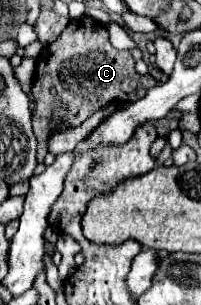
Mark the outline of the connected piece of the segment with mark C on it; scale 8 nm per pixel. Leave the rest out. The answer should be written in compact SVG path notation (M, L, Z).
M80 17L68 23L68 27L64 29L64 33L50 45L44 47L44 57L40 53L38 61L36 61L36 77L34 77L34 85L32 85L32 99L34 99L34 115L32 115L32 127L34 127L34 135L38 139L38 161L44 161L48 149L46 149L46 137L48 137L48 109L58 109L60 113L66 117L68 115L68 123L72 127L82 125L90 115L94 115L98 109L110 105L110 103L134 103L138 99L142 99L148 89L156 87L158 81L152 75L138 75L134 69L134 59L130 55L130 51L118 51L110 45L108 41L108 31L94 21L92 17Z

